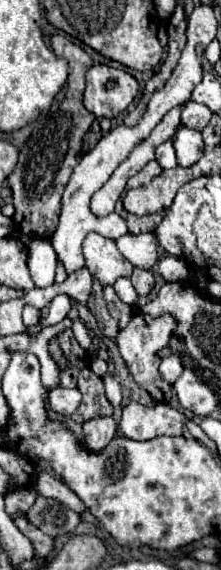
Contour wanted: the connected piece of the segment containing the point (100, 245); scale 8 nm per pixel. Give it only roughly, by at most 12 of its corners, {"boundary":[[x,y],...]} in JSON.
{"boundary":[[90,232],[82,244],[86,268],[102,282],[132,276],[116,242]]}

